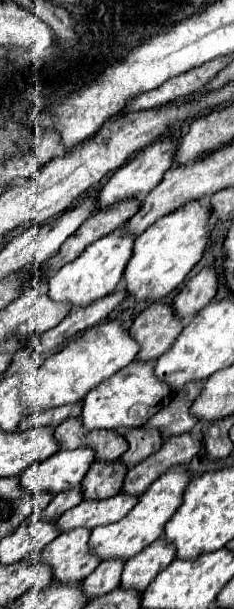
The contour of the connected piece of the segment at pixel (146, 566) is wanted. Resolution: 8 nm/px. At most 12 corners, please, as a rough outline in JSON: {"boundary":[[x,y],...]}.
{"boundary":[[156,539],[126,561],[122,587],[144,591],[174,561],[176,549]]}

